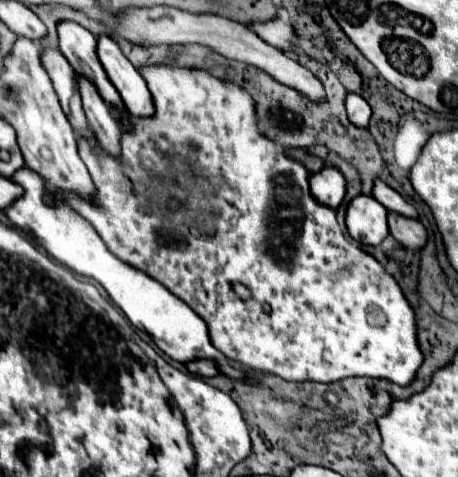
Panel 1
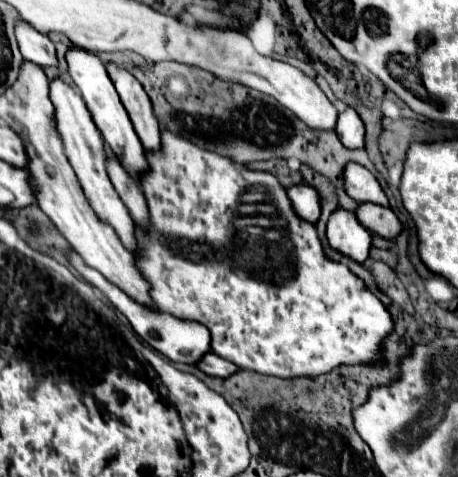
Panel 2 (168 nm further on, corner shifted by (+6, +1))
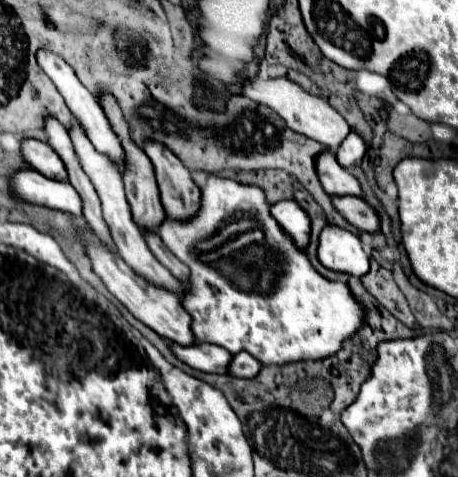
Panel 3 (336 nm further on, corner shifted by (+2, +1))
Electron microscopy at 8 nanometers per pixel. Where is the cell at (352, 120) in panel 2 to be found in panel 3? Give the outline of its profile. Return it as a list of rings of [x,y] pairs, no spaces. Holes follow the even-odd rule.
[[[354,130],[344,138],[344,142],[340,144],[338,152],[336,152],[336,158],[338,162],[348,168],[350,164],[360,164],[362,158],[366,154],[366,146],[364,146],[364,140],[360,140],[360,134],[354,134]]]

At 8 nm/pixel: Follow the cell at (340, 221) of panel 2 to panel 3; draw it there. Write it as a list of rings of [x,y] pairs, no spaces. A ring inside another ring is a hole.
[[[326,224],[320,234],[318,258],[326,268],[352,276],[364,276],[370,266],[370,256],[362,250],[360,238],[332,224]]]

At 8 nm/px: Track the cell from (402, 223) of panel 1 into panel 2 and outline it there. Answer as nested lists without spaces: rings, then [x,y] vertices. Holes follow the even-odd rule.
[[[360,204],[354,214],[356,214],[358,222],[364,228],[368,228],[372,234],[378,234],[378,236],[382,236],[386,240],[394,240],[400,234],[400,230],[402,230],[400,220],[386,206],[380,206],[380,204]]]

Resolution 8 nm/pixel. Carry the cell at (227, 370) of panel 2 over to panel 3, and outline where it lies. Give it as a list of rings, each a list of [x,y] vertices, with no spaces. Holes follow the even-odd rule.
[[[240,352],[236,356],[232,356],[230,366],[228,366],[228,374],[236,376],[236,378],[254,378],[260,372],[262,364],[252,358],[248,352]]]

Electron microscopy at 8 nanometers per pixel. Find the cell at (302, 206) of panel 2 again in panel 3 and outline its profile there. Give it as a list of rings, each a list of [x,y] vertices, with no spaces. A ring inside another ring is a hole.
[[[296,200],[276,202],[272,206],[272,216],[278,224],[292,236],[298,248],[306,248],[310,240],[310,216]]]

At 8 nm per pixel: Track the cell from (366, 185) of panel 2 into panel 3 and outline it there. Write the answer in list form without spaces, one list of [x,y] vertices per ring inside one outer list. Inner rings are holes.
[[[326,150],[316,158],[316,172],[330,196],[364,196],[358,178],[336,162],[336,154]]]

